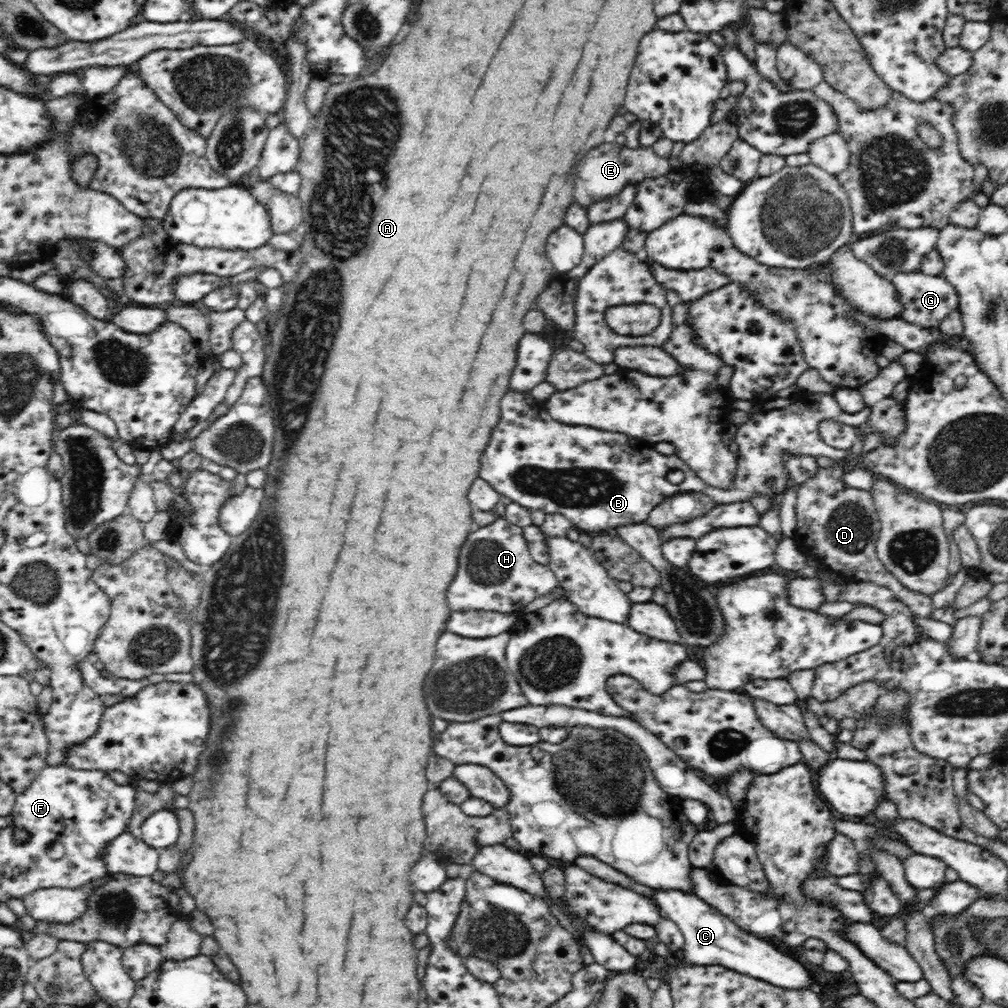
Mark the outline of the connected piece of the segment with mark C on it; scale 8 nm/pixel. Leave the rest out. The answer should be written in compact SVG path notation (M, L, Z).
M652 890L650 897L659 908L662 916L675 922L685 939L684 963L690 965L719 965L746 974L762 982L786 990L811 989L815 980L796 960L796 957L778 952L773 944L766 940L755 938L739 930L736 924L724 917L708 903L703 902L693 892L681 890Z

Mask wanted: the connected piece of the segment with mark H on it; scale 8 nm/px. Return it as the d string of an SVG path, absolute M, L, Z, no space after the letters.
M497 517L493 523L470 534L460 552L458 564L456 578L446 594L450 608L456 612L484 610L510 613L559 586L549 566L540 566L531 558L523 528L505 517Z

